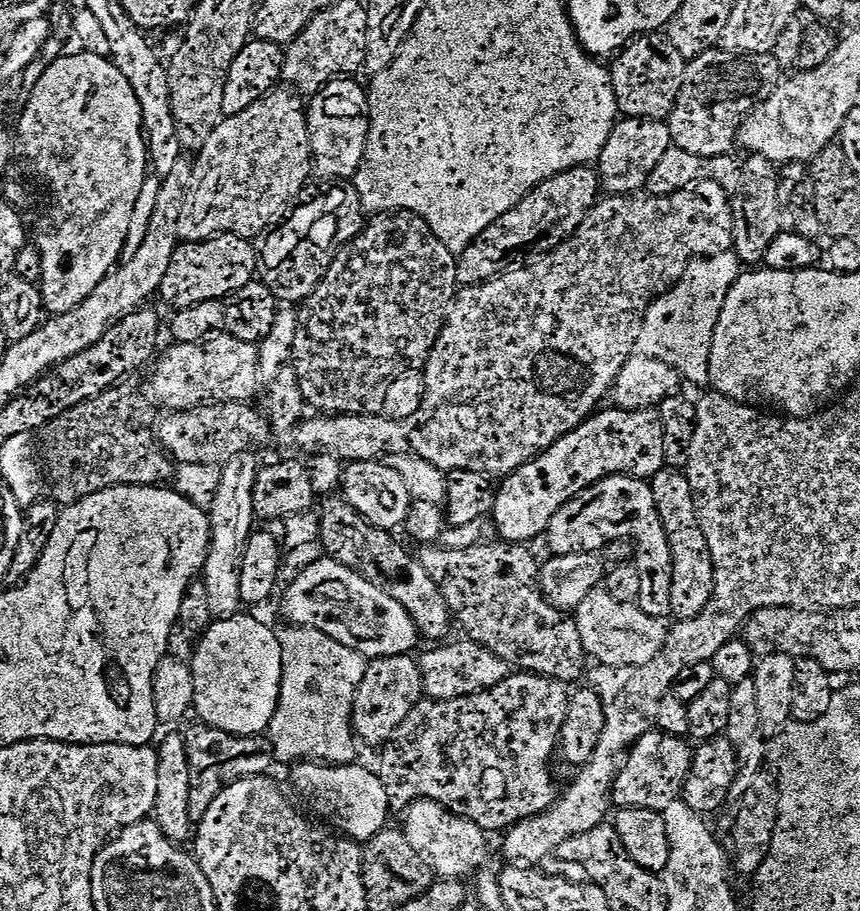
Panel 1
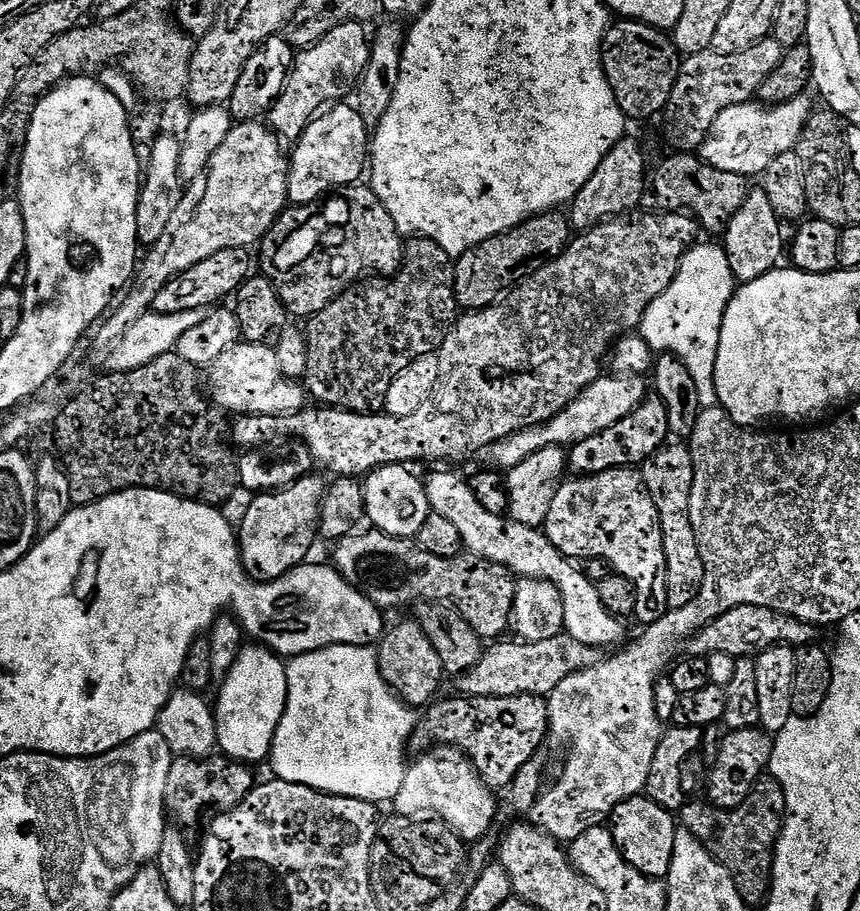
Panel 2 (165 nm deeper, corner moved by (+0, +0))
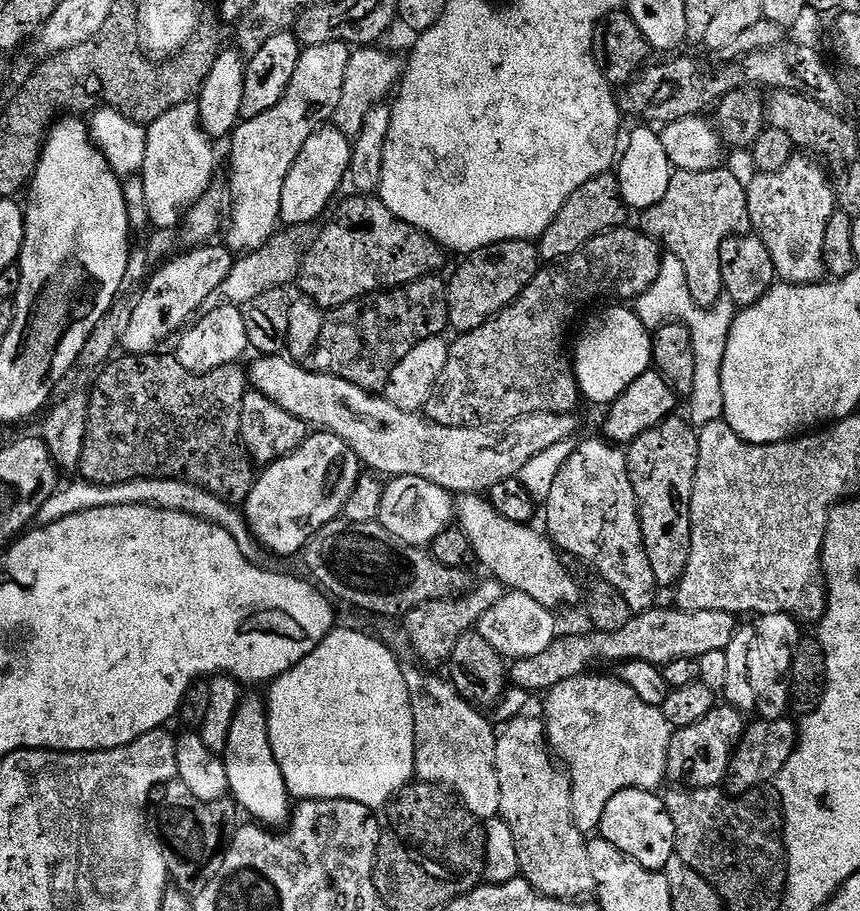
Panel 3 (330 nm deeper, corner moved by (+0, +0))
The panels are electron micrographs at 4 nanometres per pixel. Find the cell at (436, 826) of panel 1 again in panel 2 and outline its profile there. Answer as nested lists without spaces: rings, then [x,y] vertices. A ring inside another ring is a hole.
[[[436,746],[427,754],[420,754],[416,761],[408,764],[408,772],[402,782],[402,790],[398,790],[396,795],[394,807],[399,815],[409,818],[419,817],[421,815],[419,812],[425,812],[425,817],[435,818],[447,824],[461,840],[475,842],[493,831],[492,823],[496,820],[496,800],[492,796],[495,796],[493,789],[480,781],[476,767],[460,749]]]

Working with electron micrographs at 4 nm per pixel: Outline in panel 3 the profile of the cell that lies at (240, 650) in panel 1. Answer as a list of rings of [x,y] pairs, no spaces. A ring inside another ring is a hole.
[[[245,695],[240,701],[238,710],[234,714],[232,720],[227,721],[228,741],[224,744],[224,752],[222,751],[222,759],[224,761],[224,769],[226,770],[226,778],[228,779],[228,790],[231,799],[235,801],[241,809],[244,808],[249,812],[249,817],[260,818],[256,816],[284,816],[287,817],[290,812],[290,797],[288,787],[282,778],[282,770],[278,766],[278,762],[274,758],[274,750],[270,746],[270,734],[268,733],[268,710],[263,699],[260,700],[256,696]]]

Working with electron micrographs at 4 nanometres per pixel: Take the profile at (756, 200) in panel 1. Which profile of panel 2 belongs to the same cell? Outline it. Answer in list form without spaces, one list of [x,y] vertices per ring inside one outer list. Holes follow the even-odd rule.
[[[753,187],[746,202],[738,206],[738,214],[730,218],[727,228],[722,233],[722,247],[730,258],[730,270],[737,281],[747,282],[754,278],[762,278],[762,274],[771,272],[781,263],[780,255],[783,252],[785,255],[786,252],[786,232],[784,236],[780,227],[782,221],[777,216],[774,206],[770,206],[770,198],[766,198],[763,187]]]

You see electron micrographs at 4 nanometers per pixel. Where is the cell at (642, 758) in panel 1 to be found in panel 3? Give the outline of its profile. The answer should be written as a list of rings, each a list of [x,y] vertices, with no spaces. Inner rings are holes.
[[[716,706],[696,725],[675,729],[670,738],[666,758],[667,779],[673,780],[673,785],[686,788],[694,788],[705,782],[723,781],[724,775],[728,772],[732,749],[738,739],[738,732],[732,729],[736,719],[738,713],[735,708]]]

